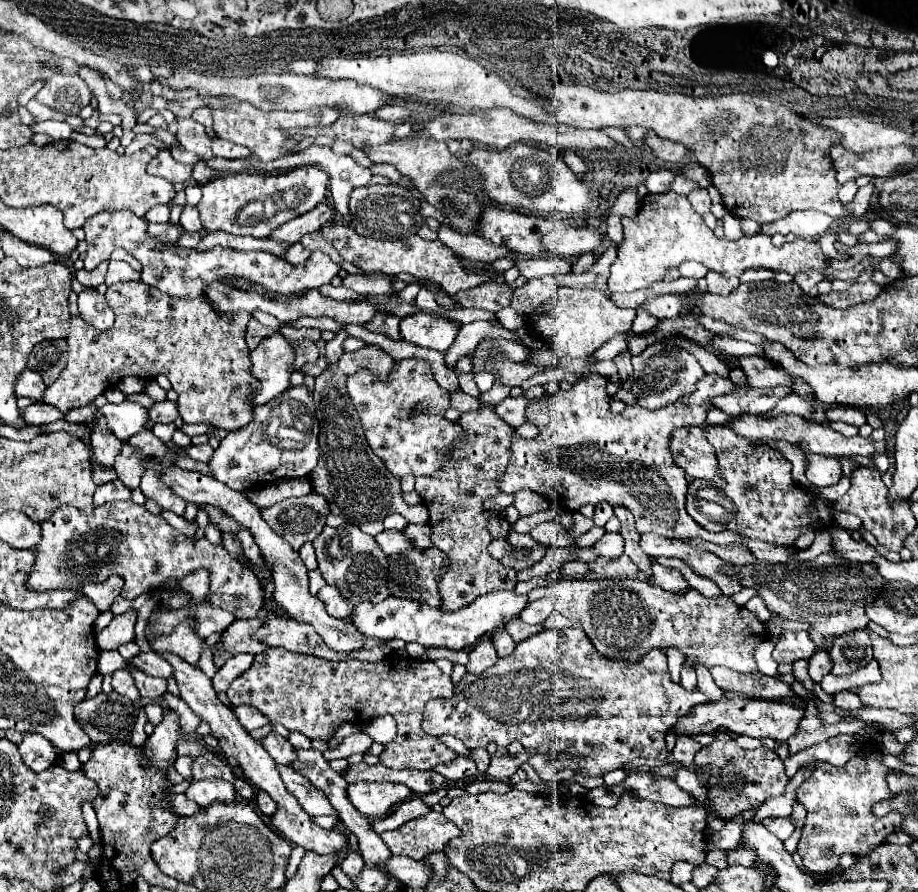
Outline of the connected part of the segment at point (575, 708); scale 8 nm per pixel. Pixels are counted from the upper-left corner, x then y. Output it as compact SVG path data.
M571 627L567 631L557 631L557 629L543 629L539 631L537 635L531 635L527 637L525 641L517 643L515 651L505 657L505 659L499 659L495 663L495 667L483 671L481 675L471 675L467 673L459 685L455 685L455 695L453 699L447 699L447 701L431 701L427 703L425 707L425 723L423 723L423 731L429 733L429 735L453 735L453 737L459 737L469 749L479 749L479 747L487 747L489 743L497 743L499 747L507 747L511 741L521 741L523 747L535 747L539 753L549 753L551 759L548 759L549 764L561 765L563 763L563 757L571 755L571 757L581 757L581 771L585 771L587 775L599 775L599 773L605 773L605 771L613 771L613 769L621 769L625 763L637 759L637 757L647 757L647 759L667 759L669 753L665 751L665 735L667 731L675 725L675 719L685 715L693 705L699 705L699 703L709 703L711 699L707 699L699 689L695 689L693 693L687 693L681 685L673 683L669 679L669 671L667 671L667 657L663 651L649 651L639 663L635 665L625 665L625 663L615 663L603 655L599 655L599 651L593 647L593 643L587 639L585 631L579 629L579 627Z

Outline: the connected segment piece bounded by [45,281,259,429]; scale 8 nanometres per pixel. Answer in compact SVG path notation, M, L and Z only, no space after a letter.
M127 281L127 283L111 285L111 287L107 289L107 303L109 303L109 307L115 311L115 325L113 325L111 329L107 329L107 331L97 331L97 329L93 329L93 327L87 325L81 317L71 317L71 321L69 321L71 327L69 327L69 335L67 335L69 361L67 361L67 367L61 371L59 379L57 379L51 387L47 387L45 403L57 407L57 409L63 411L63 413L67 413L67 411L77 409L77 407L81 407L81 405L89 405L97 395L101 395L103 391L107 391L107 387L115 387L115 385L117 385L123 377L127 377L127 375L137 375L137 377L141 377L141 379L153 379L153 377L157 377L157 375L163 373L163 375L169 377L171 387L173 387L173 389L177 391L177 395L179 395L179 411L183 411L181 419L183 419L185 423L201 423L201 421L205 421L205 423L211 423L215 429L241 429L241 427L245 427L247 423L253 421L253 409L255 409L253 397L255 397L257 391L259 391L259 379L255 379L253 373L251 373L249 349L247 349L245 337L243 337L243 331L245 331L245 327L247 327L247 323L249 323L249 319L251 319L249 313L245 313L245 311L241 313L241 311L239 311L239 313L235 313L235 315L217 315L215 309L211 307L209 299L171 299L171 295L159 293L155 287L151 287L151 285L143 283L143 281Z

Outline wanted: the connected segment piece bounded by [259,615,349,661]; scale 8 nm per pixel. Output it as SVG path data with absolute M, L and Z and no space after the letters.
M269 615L267 627L259 629L259 639L271 647L285 647L295 653L309 653L329 661L345 661L347 653L335 653L323 643L313 625L295 621L287 615Z

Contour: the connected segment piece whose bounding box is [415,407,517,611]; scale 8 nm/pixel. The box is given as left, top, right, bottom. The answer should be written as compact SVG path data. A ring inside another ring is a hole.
M491 407L463 415L459 425L465 427L467 437L455 443L453 457L445 469L415 481L415 491L423 497L423 505L429 511L431 541L449 557L449 569L439 581L441 611L459 611L487 591L513 589L517 585L517 571L489 555L487 547L493 537L487 531L487 523L491 513L485 509L485 503L501 493L497 483L509 465L513 429Z

